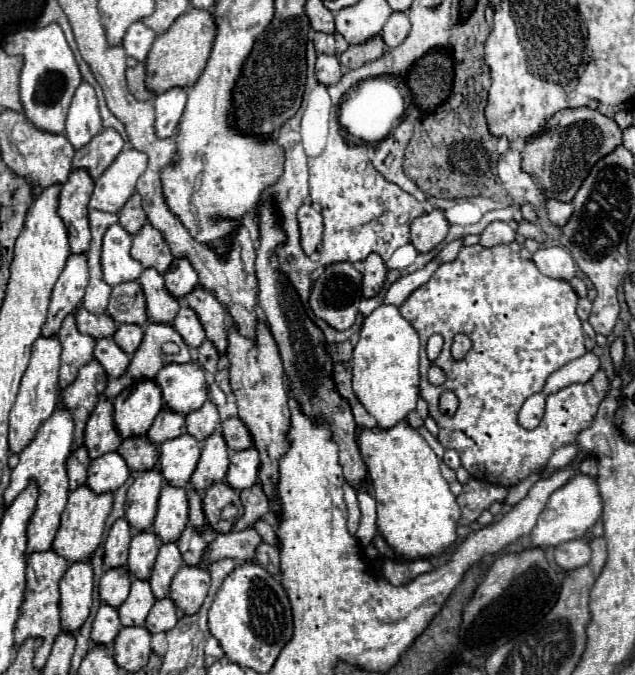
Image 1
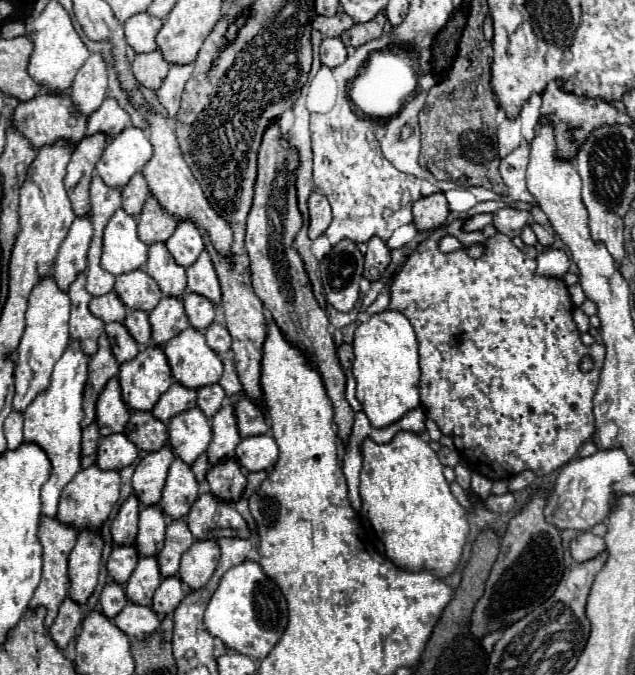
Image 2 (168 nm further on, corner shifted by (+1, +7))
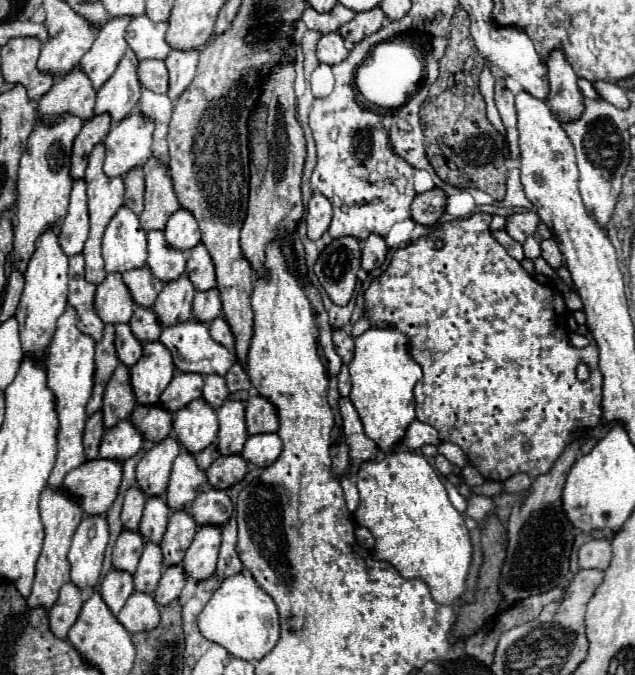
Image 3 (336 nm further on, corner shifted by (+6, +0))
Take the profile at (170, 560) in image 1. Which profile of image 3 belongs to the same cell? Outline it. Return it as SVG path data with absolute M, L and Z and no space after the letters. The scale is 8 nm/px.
M177 509L171 513L167 531L161 541L161 551L165 565L179 565L197 533L197 523L187 509Z

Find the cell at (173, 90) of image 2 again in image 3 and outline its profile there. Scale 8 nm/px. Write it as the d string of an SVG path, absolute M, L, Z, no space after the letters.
M173 49L169 53L165 63L169 69L169 93L167 95L171 99L181 95L189 87L189 83L193 81L195 69L197 69L197 61L199 61L199 49L193 49L193 51Z

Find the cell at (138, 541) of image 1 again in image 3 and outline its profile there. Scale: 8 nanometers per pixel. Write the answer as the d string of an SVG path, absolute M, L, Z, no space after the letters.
M149 497L145 503L145 511L141 517L141 527L139 533L153 543L161 543L161 537L167 529L169 521L169 505L165 503L163 497Z

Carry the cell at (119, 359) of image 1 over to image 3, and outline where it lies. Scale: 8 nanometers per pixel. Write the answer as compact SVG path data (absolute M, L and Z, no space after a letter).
M119 323L115 325L115 349L117 349L117 357L121 363L125 363L127 367L135 365L141 359L143 353L143 345L141 341L133 335L131 327L127 323Z

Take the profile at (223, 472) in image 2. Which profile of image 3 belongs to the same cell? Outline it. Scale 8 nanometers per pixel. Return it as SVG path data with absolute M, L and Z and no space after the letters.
M219 455L207 469L209 483L217 489L227 489L239 483L247 473L247 461L241 455Z

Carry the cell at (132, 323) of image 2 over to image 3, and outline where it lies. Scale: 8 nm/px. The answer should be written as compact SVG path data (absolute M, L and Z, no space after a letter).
M137 305L135 307L135 313L129 321L135 337L141 341L141 343L149 343L149 341L157 341L163 327L155 315L155 311L151 307L141 307Z

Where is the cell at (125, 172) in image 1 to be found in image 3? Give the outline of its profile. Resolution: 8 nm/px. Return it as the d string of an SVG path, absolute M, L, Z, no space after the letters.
M131 113L117 121L103 141L107 149L103 165L105 175L121 177L133 167L143 167L153 155L153 129L155 123L141 113Z

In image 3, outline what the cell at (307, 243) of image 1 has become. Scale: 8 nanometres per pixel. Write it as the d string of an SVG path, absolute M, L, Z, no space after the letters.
M313 193L313 197L307 203L307 217L305 217L307 235L311 241L317 241L329 229L331 217L333 217L333 209L331 209L329 199L321 193Z

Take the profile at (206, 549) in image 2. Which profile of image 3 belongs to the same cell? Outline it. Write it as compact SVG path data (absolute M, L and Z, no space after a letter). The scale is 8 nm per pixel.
M201 525L195 533L191 547L185 553L185 559L183 559L185 573L197 581L211 577L217 565L219 545L221 545L221 527Z

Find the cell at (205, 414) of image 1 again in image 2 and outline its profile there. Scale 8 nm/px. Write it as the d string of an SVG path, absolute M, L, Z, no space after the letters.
M212 384L212 386L204 386L198 390L198 408L202 408L206 418L212 418L220 408L222 408L222 400L224 400L224 390L220 384Z

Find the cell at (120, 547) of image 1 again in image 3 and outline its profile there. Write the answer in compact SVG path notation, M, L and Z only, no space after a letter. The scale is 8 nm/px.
M131 487L125 493L125 503L123 503L123 511L121 511L121 521L125 529L137 531L139 529L139 521L143 515L143 505L145 505L145 493L139 487Z

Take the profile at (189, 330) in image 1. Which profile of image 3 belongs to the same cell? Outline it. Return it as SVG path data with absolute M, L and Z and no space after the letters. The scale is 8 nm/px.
M217 289L209 291L197 291L193 299L193 315L195 319L201 319L205 323L213 321L215 317L221 315L221 297Z

